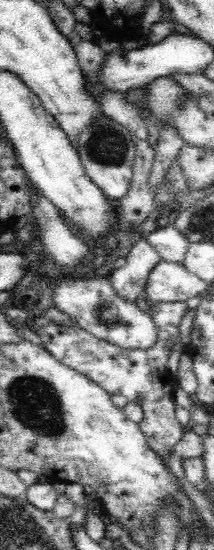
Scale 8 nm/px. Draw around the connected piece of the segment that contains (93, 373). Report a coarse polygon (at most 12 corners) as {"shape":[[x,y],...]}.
{"shape":[[187,302],[149,304],[151,349],[79,325],[32,328],[44,348],[111,395],[141,404],[160,459],[184,435],[167,350]]}

